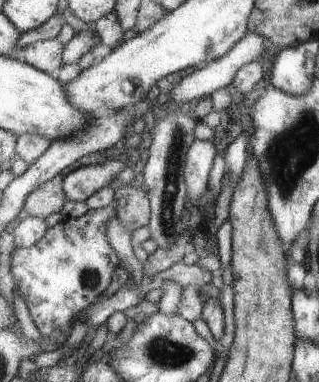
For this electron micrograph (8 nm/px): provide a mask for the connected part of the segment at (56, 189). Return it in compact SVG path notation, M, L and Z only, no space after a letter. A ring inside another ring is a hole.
M66 173L58 175L35 189L25 203L24 208L30 216L50 217L52 213L65 213L70 201L65 190Z

